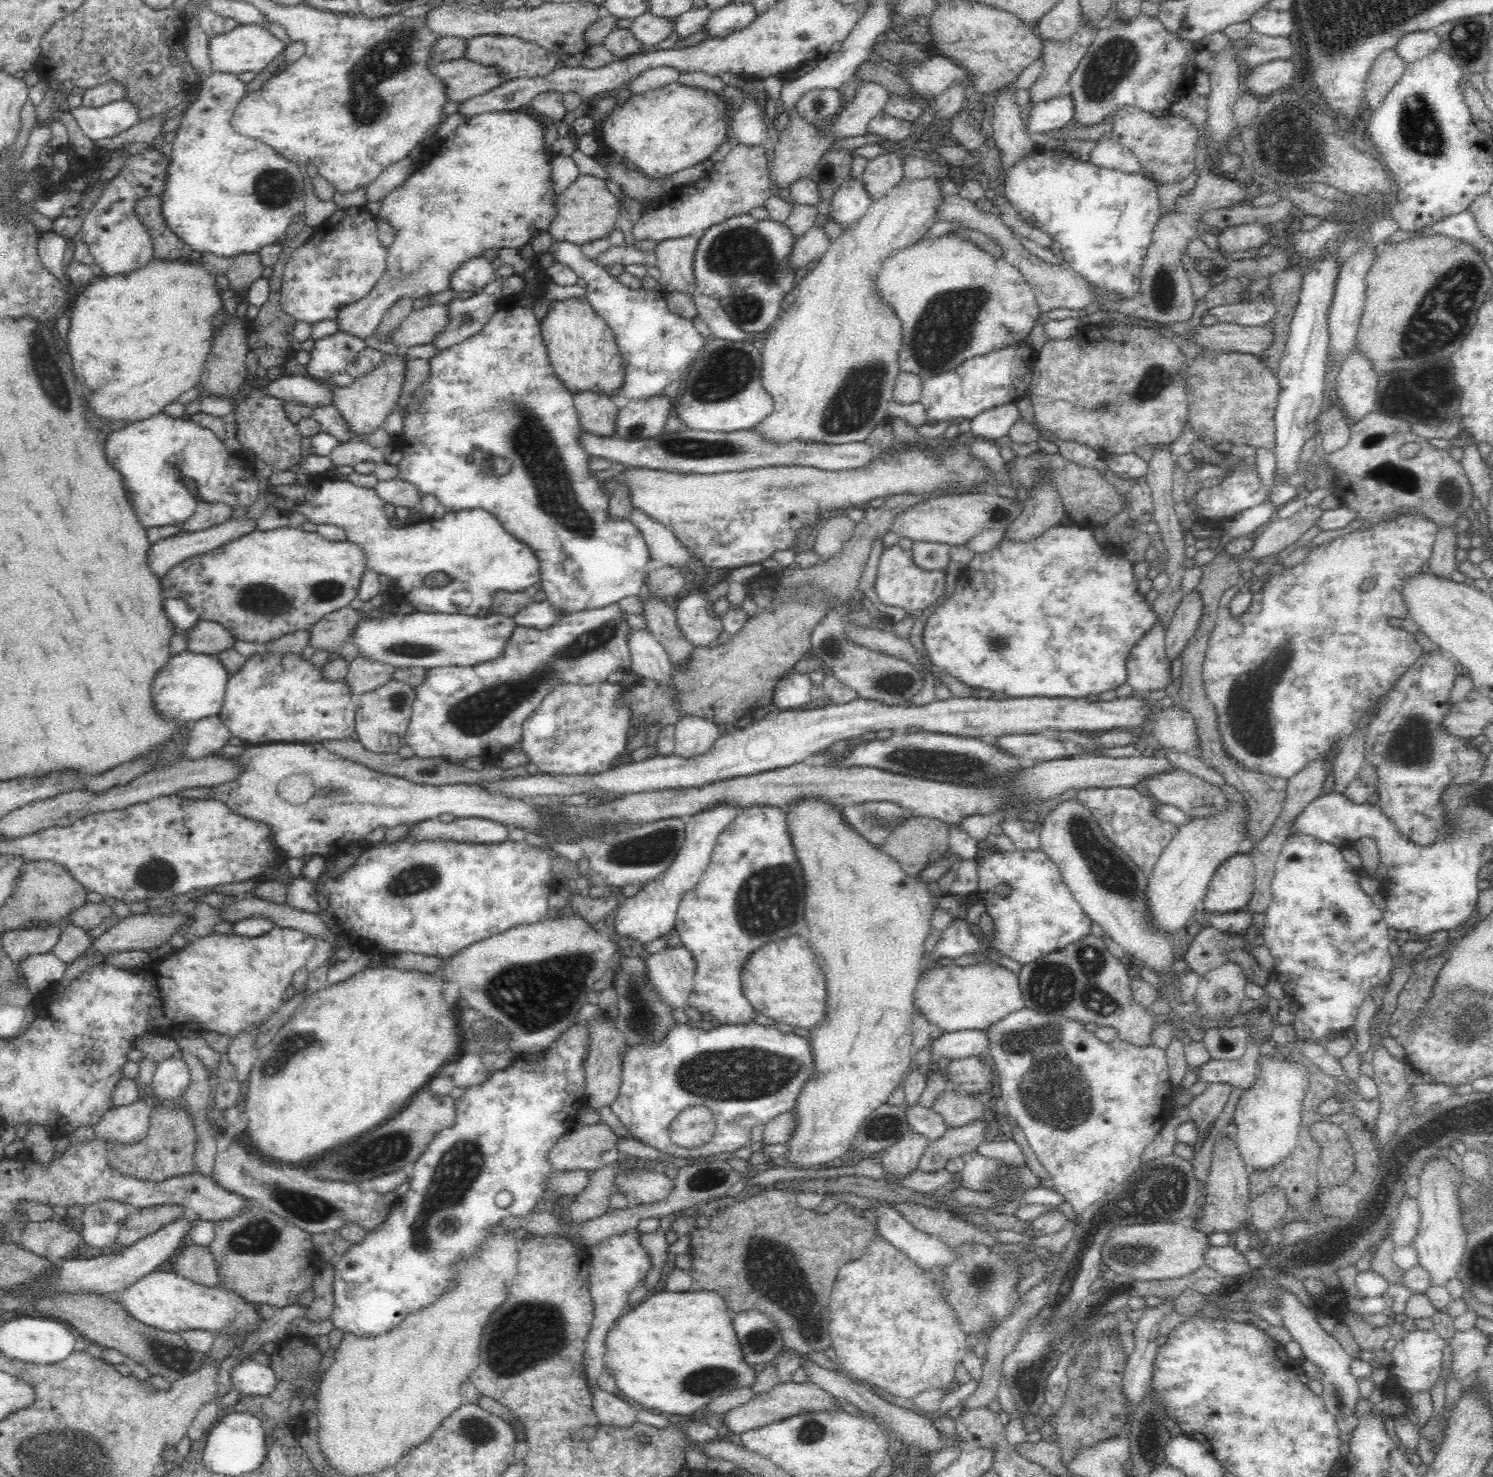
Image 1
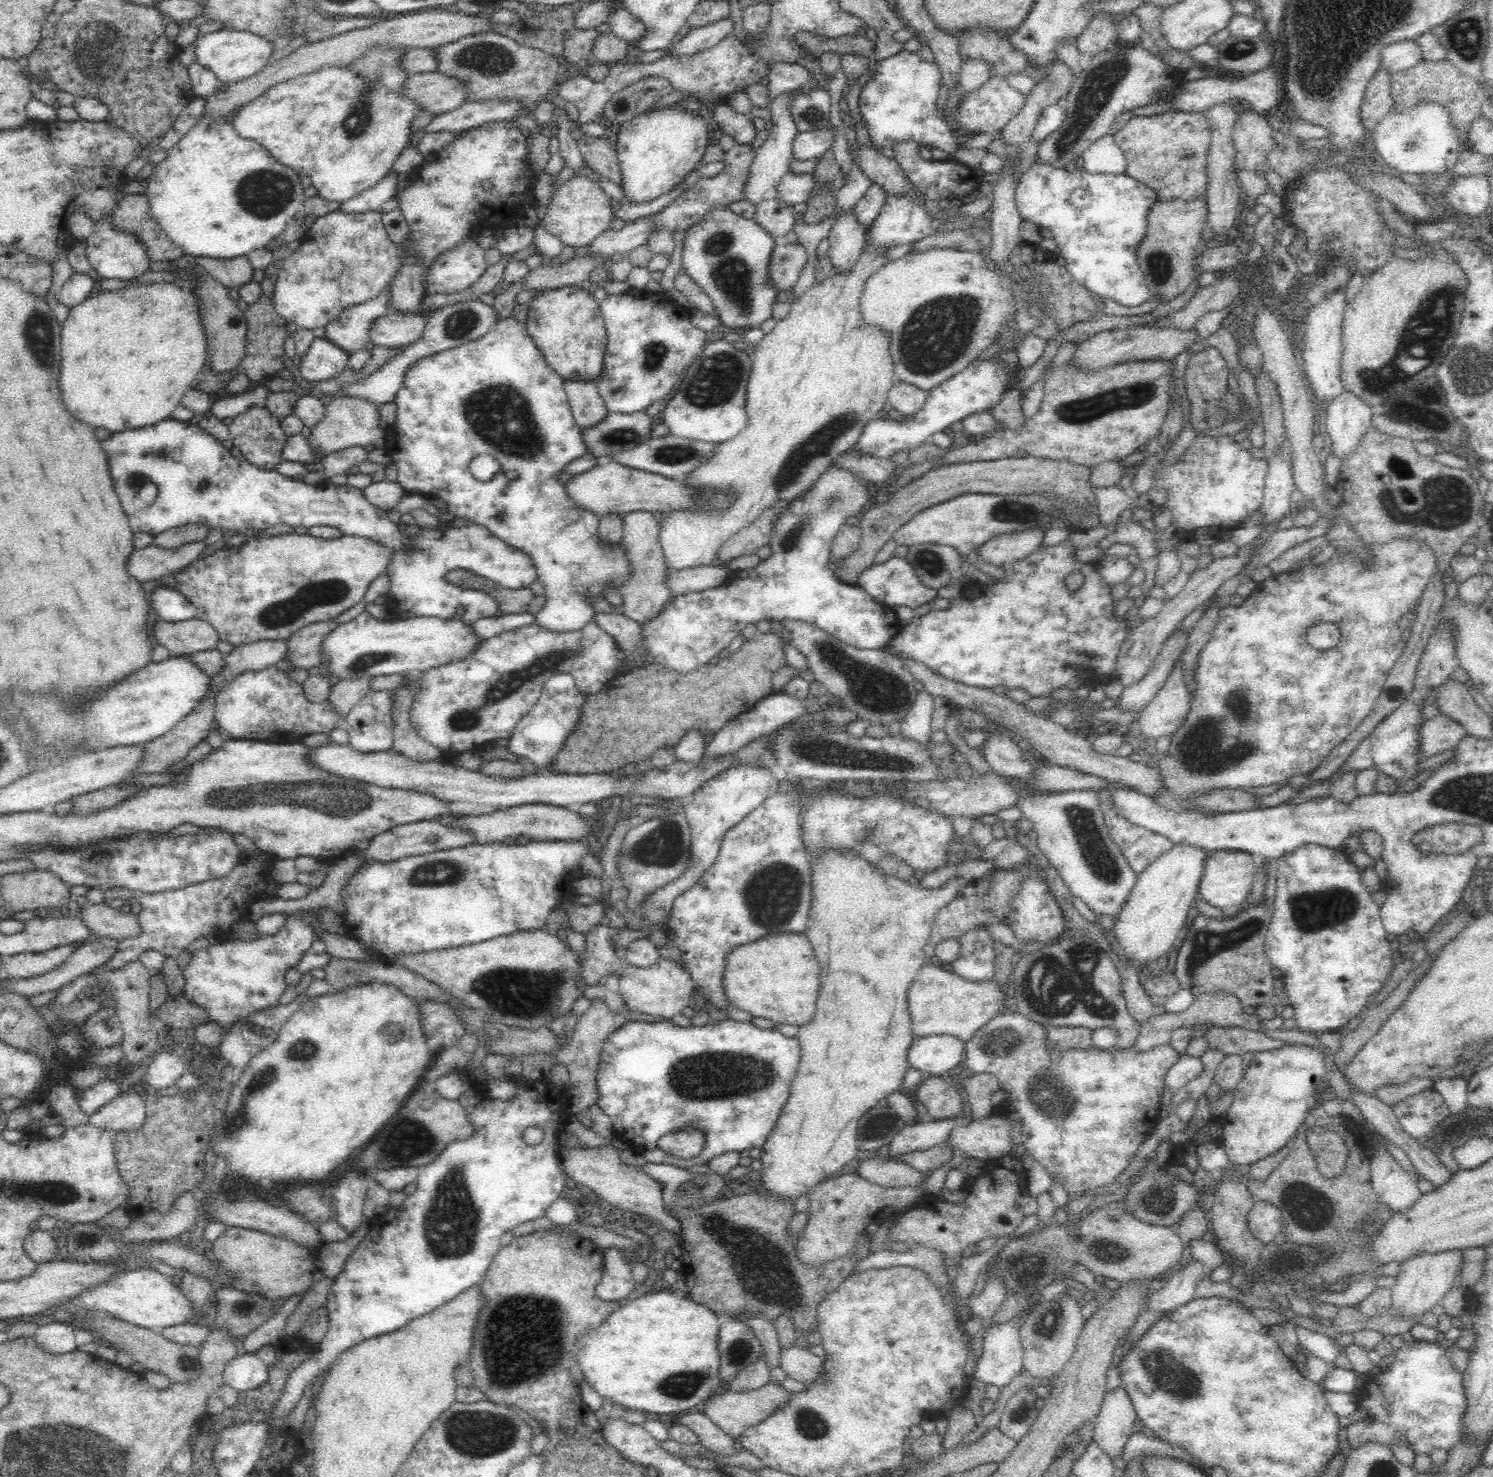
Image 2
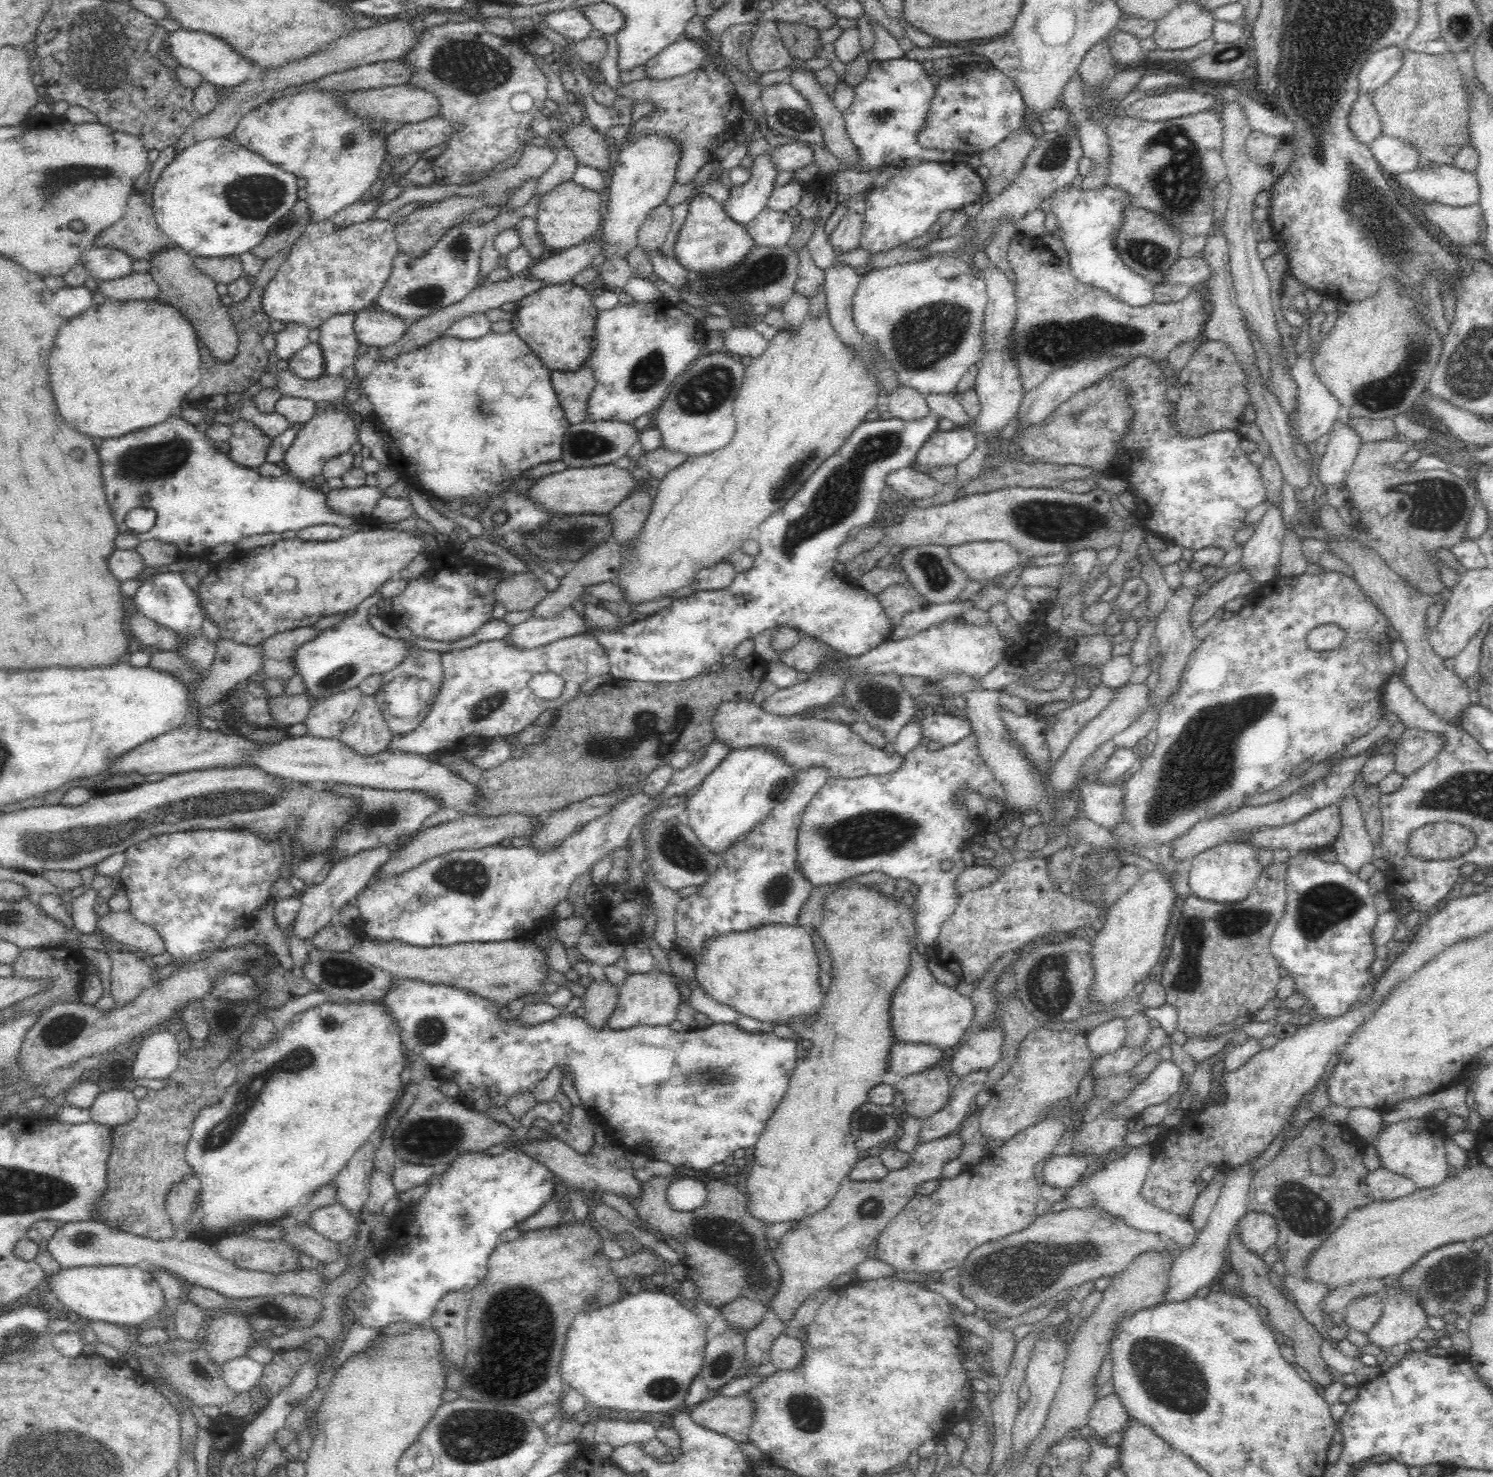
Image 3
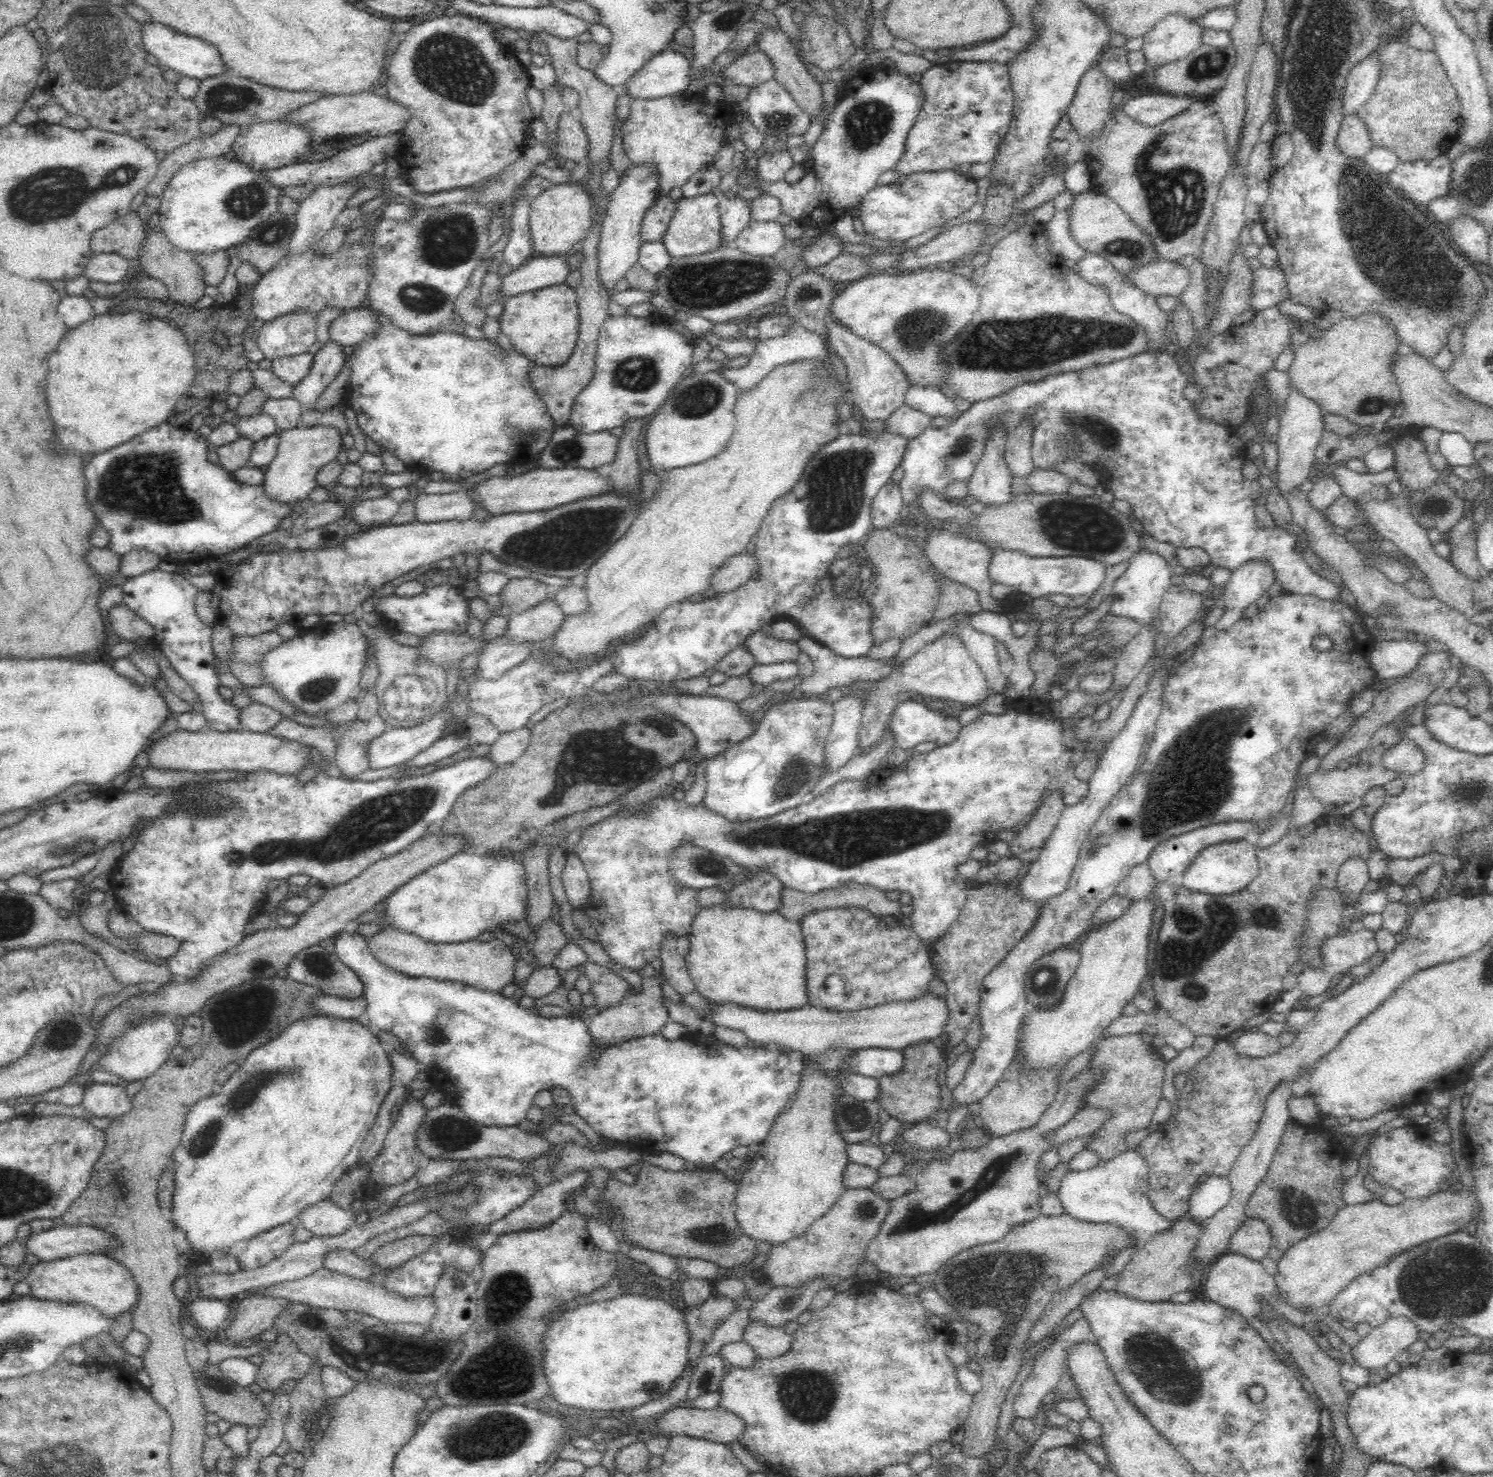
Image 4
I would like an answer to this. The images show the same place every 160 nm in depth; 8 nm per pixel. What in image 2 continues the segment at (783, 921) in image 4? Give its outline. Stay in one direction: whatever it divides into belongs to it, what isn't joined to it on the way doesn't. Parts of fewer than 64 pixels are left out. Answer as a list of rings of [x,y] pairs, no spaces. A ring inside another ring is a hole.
[[[803,932],[766,935],[740,945],[726,954],[722,984],[729,1004],[753,1017],[768,1018],[775,1024],[802,1026],[815,1015],[821,983],[821,967]]]

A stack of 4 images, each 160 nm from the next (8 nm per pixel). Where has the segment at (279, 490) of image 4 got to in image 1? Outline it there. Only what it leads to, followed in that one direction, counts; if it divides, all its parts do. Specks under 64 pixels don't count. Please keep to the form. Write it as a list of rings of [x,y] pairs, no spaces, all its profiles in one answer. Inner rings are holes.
[[[386,356],[383,362],[365,376],[359,377],[353,384],[346,387],[334,387],[334,406],[342,419],[346,421],[352,433],[361,436],[370,436],[382,427],[386,418],[392,413],[398,402],[401,402],[401,393],[405,381],[406,363],[410,357]]]

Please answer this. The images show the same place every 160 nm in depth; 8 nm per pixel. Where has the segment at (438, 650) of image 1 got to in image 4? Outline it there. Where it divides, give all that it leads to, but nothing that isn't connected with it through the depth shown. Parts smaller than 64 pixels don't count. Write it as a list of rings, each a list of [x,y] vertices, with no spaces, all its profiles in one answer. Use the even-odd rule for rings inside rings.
[[[318,623],[312,629],[301,629],[292,638],[282,642],[280,646],[269,650],[261,658],[261,673],[265,678],[267,686],[273,686],[276,692],[282,694],[297,711],[309,716],[326,714],[348,698],[358,696],[358,684],[361,679],[361,672],[364,668],[364,661],[367,659],[368,639],[355,623]]]

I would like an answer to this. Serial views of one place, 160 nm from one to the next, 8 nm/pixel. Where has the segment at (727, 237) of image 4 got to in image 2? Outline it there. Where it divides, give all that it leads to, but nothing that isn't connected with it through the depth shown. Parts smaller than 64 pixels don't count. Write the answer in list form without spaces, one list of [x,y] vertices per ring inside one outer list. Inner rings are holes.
[[[808,80],[796,90],[788,90],[778,94],[771,101],[769,109],[771,110],[771,120],[769,123],[769,135],[766,141],[759,149],[756,149],[756,155],[749,168],[749,175],[743,188],[743,200],[750,204],[758,204],[762,200],[770,197],[772,188],[781,181],[781,178],[789,172],[789,164],[793,160],[792,146],[793,140],[799,133],[794,120],[789,114],[789,102],[796,93],[807,93],[819,88],[819,80]]]

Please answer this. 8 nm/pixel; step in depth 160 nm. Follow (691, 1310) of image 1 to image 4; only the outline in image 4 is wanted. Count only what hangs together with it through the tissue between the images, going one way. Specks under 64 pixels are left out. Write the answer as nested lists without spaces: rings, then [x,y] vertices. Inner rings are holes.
[[[618,1294],[613,1299],[564,1311],[544,1336],[544,1375],[550,1386],[548,1400],[584,1410],[628,1412],[662,1396],[682,1376],[688,1363],[690,1333],[684,1318],[685,1310],[673,1308],[670,1300],[636,1294]]]

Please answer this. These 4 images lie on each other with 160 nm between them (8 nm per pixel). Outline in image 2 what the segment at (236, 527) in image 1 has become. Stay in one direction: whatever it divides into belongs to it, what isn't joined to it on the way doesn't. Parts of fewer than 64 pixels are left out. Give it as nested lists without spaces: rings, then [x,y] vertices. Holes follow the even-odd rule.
[[[203,540],[188,542],[178,548],[162,548],[150,544],[134,549],[129,554],[126,570],[130,576],[142,583],[154,580],[188,566],[207,547]]]

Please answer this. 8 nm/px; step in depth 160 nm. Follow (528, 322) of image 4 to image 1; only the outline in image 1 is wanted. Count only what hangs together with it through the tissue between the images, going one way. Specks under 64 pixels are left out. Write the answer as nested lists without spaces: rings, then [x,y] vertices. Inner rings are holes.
[[[585,296],[551,301],[540,330],[554,373],[572,395],[586,391],[614,397],[622,390],[626,365],[620,357],[614,331],[596,314]]]

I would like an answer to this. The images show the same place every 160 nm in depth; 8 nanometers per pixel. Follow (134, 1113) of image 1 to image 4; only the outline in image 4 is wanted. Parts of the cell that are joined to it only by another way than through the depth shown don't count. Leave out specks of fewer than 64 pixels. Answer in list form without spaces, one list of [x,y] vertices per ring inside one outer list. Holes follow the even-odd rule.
[[[89,1083],[85,1087],[81,1106],[90,1117],[114,1120],[128,1114],[133,1104],[131,1096],[118,1084]]]

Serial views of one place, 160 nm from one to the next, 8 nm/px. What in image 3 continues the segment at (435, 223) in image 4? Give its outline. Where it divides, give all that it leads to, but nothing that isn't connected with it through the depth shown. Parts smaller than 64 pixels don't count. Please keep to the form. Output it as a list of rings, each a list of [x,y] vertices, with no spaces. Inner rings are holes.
[[[535,196],[528,201],[523,207],[516,209],[513,213],[507,212],[503,209],[497,217],[493,218],[489,222],[471,222],[462,221],[456,226],[450,227],[433,245],[419,257],[410,257],[410,255],[398,251],[393,258],[393,267],[390,271],[389,279],[382,287],[381,293],[378,294],[374,302],[374,308],[380,311],[386,311],[390,314],[395,314],[400,317],[406,324],[412,324],[414,321],[430,316],[433,312],[450,306],[457,300],[462,300],[467,294],[470,294],[471,290],[477,287],[477,281],[479,280],[479,268],[480,268],[480,253],[485,242],[495,237],[498,232],[504,232],[508,228],[512,228],[523,216],[535,218],[537,211],[537,204],[541,201],[541,198]]]

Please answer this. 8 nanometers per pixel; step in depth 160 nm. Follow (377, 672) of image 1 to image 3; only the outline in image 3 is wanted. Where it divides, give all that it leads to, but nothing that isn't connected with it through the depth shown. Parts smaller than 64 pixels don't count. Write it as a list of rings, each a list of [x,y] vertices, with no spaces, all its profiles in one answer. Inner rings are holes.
[[[359,687],[332,694],[328,698],[315,701],[303,720],[307,735],[316,738],[335,738],[344,730],[354,714],[363,692]]]

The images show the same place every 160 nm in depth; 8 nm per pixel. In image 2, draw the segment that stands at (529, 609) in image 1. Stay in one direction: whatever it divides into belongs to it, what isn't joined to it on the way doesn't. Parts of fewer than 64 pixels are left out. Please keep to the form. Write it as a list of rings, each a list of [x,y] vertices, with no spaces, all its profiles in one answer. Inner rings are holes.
[[[529,610],[522,613],[503,614],[499,617],[492,615],[488,618],[478,618],[477,621],[473,622],[473,626],[474,633],[476,633],[477,637],[485,641],[504,632],[529,626],[534,622],[535,612]]]

